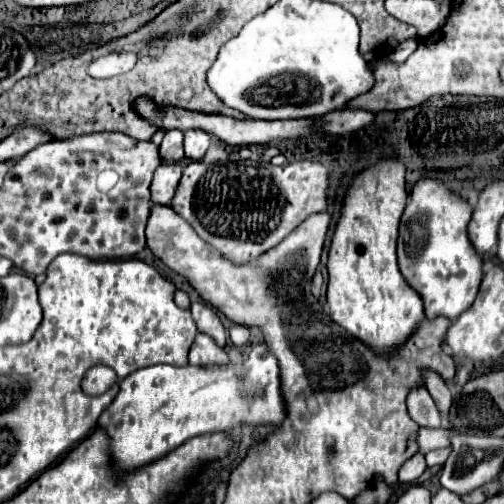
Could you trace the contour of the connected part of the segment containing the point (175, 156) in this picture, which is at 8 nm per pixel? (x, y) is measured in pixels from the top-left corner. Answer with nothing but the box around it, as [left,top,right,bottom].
[161,129,183,163]

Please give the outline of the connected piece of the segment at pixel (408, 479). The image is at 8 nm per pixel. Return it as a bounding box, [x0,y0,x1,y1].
[399,455,425,483]

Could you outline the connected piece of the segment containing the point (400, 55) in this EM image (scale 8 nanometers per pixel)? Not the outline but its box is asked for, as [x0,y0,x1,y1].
[387,39,417,63]

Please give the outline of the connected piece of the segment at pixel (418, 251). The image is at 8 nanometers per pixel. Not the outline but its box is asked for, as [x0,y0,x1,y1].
[397,179,483,319]

